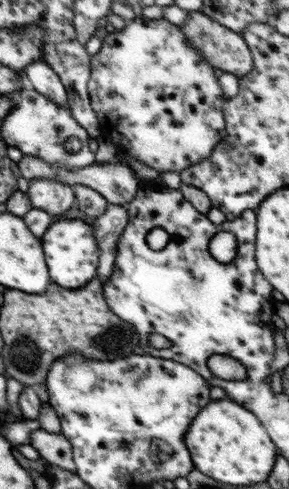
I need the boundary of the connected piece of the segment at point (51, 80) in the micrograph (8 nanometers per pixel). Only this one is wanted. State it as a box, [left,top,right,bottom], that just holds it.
[22,60,69,107]

